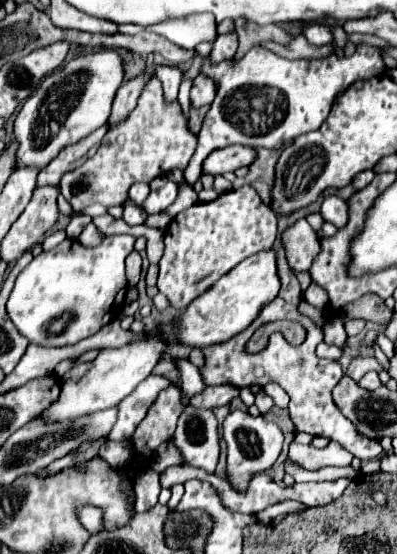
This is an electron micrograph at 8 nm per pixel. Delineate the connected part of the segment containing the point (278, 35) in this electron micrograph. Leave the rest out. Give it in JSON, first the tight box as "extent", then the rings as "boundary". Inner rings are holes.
{"extent":[232,18,290,62],"boundary":[[[238,18],[236,20],[236,34],[238,34],[238,52],[236,56],[232,58],[234,62],[240,60],[252,46],[258,46],[260,42],[266,42],[266,40],[274,40],[274,42],[280,42],[284,44],[290,34],[286,30],[282,30],[280,26],[258,26],[254,22],[248,22],[244,18]]]}

